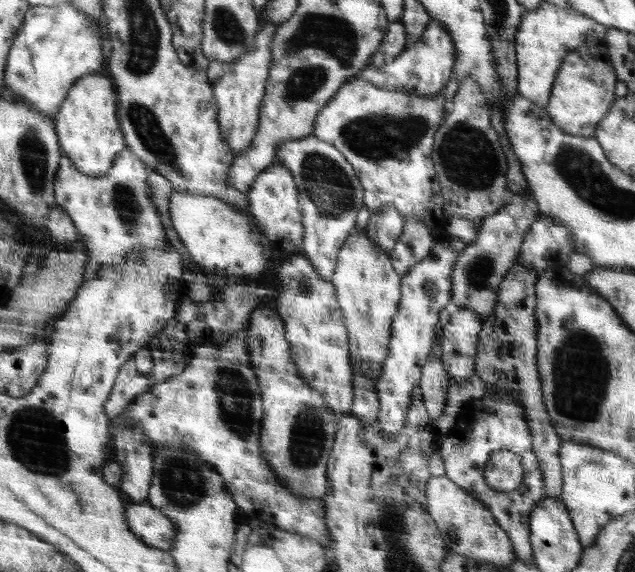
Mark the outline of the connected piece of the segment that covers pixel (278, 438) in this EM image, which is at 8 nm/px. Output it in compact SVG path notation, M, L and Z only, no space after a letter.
M256 308L248 323L250 330L251 367L262 387L263 432L262 449L268 465L284 480L284 485L308 499L324 498L330 487L327 465L330 464L338 419L323 394L304 382L294 364L290 345L284 338L284 319L272 308Z

